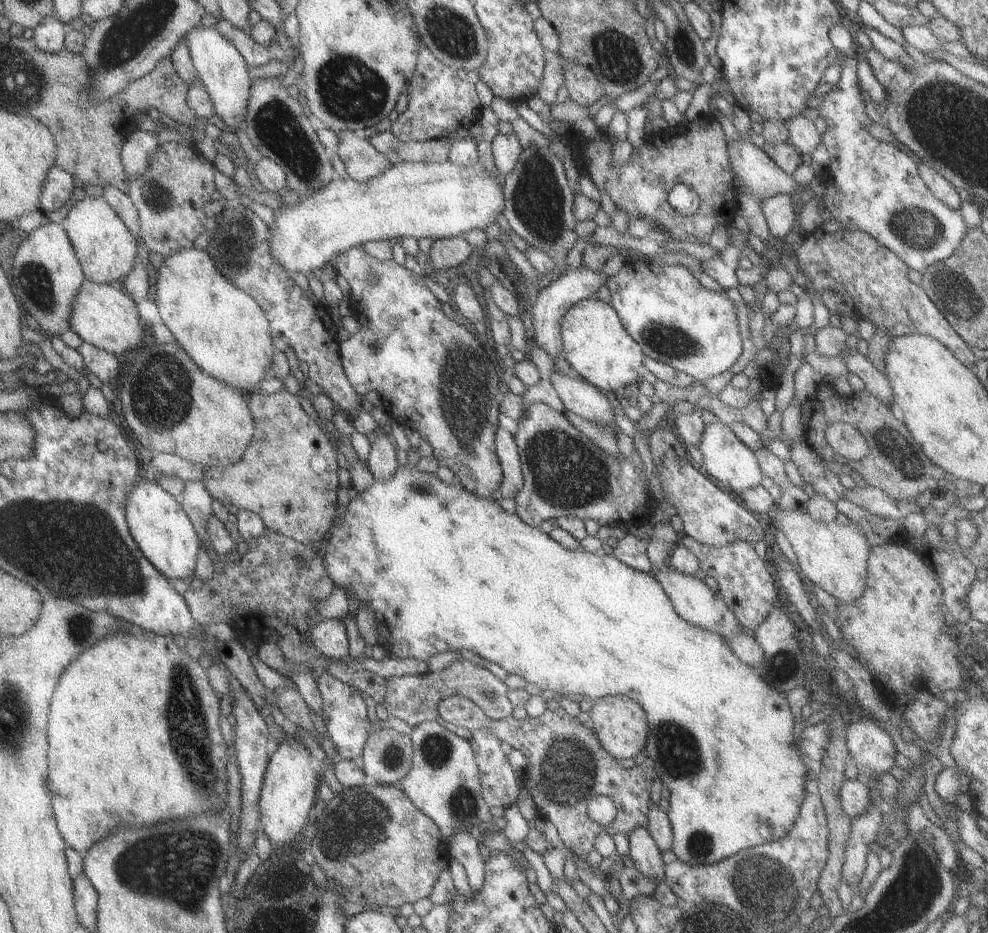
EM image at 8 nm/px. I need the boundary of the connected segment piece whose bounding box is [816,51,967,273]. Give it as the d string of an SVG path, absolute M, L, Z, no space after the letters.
M846 52L841 60L841 76L837 84L827 93L821 104L817 106L818 116L825 121L825 132L820 136L820 142L827 149L829 164L818 177L823 187L821 202L832 220L837 220L842 229L861 230L873 238L881 247L893 252L898 260L902 260L907 269L923 272L931 264L944 260L954 252L963 240L966 227L961 212L951 210L941 204L931 190L917 174L915 159L896 144L876 140L863 128L869 124L863 106L865 96L862 94L856 80L856 55Z

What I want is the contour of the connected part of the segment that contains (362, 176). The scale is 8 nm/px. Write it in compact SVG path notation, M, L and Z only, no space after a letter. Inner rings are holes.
M348 129L333 132L338 138L335 153L345 167L344 177L365 182L389 167L386 154L375 150L360 133Z

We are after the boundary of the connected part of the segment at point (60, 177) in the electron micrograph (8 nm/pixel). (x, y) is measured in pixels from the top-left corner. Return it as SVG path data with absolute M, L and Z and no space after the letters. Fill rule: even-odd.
M52 166L42 184L38 205L41 211L51 212L77 194L77 190L73 187L72 176L59 167Z

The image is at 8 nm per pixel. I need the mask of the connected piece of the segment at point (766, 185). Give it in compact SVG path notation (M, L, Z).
M739 135L736 139L727 142L725 140L725 152L731 166L732 174L739 176L739 180L743 182L743 194L740 194L736 199L735 213L739 214L745 220L749 234L757 237L766 245L766 240L769 238L769 228L767 222L761 214L759 202L775 196L775 194L800 193L801 186L795 184L795 180L789 174L785 174L783 170L779 170L773 162L767 157L761 148L757 148L749 142L749 140L742 139Z

